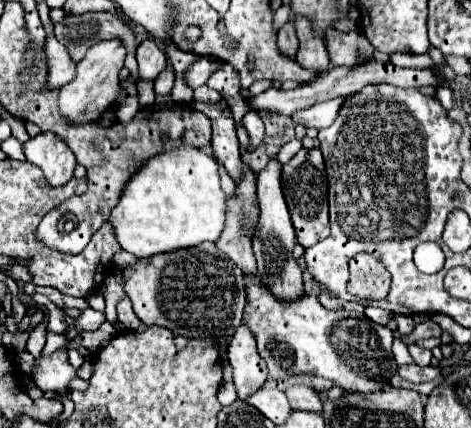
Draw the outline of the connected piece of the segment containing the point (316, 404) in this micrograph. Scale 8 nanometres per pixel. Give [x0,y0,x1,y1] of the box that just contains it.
[284,386,322,412]

